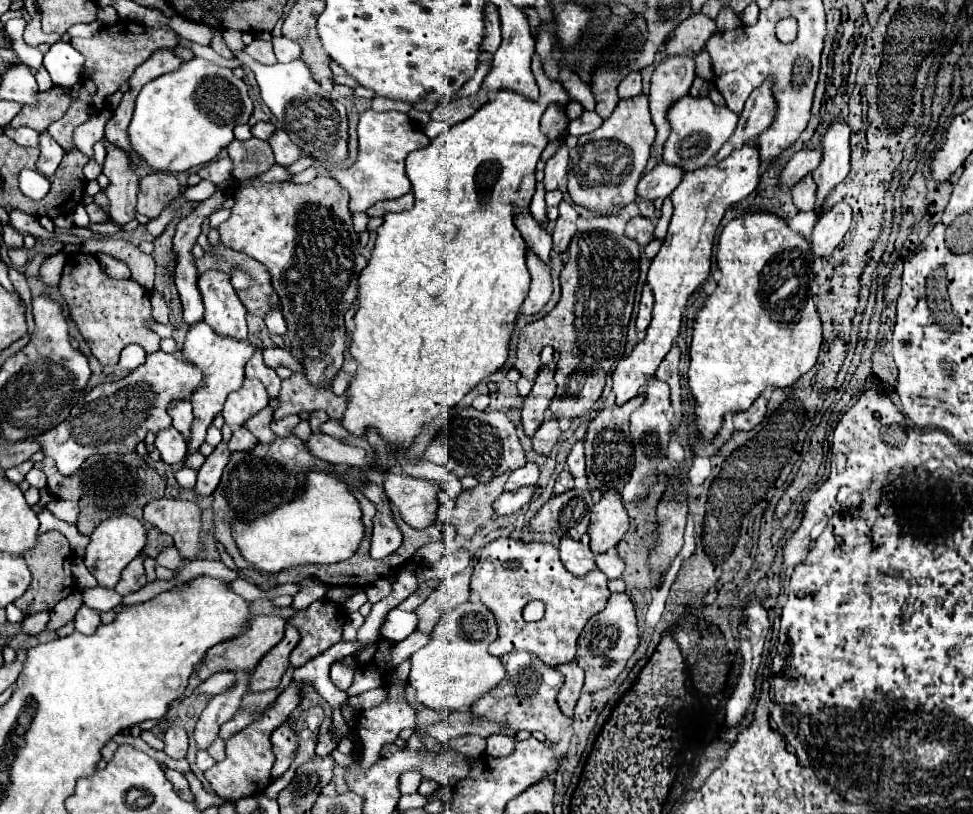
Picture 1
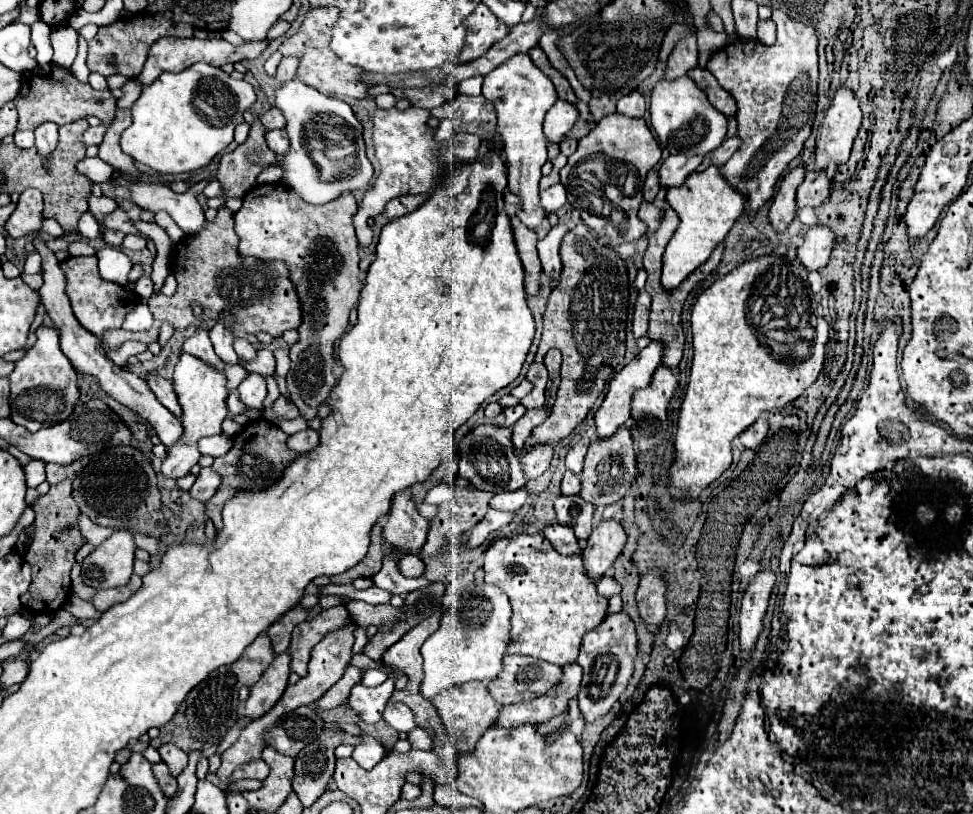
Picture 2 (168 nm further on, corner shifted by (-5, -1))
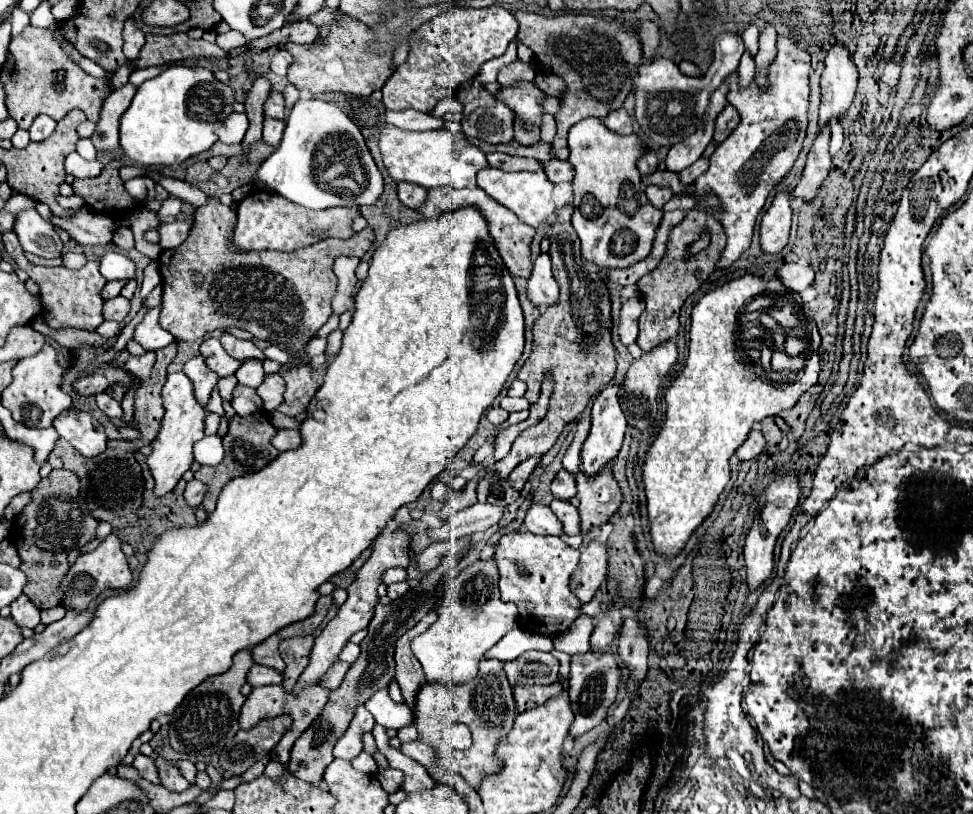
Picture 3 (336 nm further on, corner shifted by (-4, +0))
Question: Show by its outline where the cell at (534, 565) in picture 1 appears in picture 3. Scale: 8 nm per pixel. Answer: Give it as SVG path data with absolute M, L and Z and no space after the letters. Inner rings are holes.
M512 532L504 534L496 544L494 560L500 572L500 596L504 602L514 602L518 606L520 618L526 624L524 628L552 638L566 632L580 616L582 604L568 586L580 560L580 550L570 548L556 536Z

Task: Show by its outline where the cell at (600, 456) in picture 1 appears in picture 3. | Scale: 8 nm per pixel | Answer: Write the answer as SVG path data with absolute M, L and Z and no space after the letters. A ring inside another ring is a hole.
M612 466L602 468L598 476L584 476L584 472L576 474L578 494L570 500L582 518L582 532L588 532L606 520L622 504L622 488L612 474Z

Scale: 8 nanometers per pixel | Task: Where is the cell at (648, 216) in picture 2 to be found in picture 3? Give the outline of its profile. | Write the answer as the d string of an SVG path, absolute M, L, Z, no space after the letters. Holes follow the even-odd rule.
M648 186L648 188L646 188L646 196L648 196L648 200L650 200L650 204L652 204L654 208L660 208L660 210L662 210L662 206L672 198L672 192L668 192L668 188Z

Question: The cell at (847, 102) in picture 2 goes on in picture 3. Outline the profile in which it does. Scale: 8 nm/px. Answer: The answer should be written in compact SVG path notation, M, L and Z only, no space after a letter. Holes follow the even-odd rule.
M834 46L826 56L826 68L822 74L822 104L820 104L820 128L834 118L846 116L856 96L858 72L848 58L844 46Z

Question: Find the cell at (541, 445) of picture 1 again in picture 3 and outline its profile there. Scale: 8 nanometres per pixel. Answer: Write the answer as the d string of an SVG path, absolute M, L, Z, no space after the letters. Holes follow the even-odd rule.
M532 456L532 458L528 458L528 460L520 462L520 464L514 468L514 472L510 474L510 480L512 480L512 486L514 486L518 492L524 488L524 484L526 484L528 476L532 474L532 470L534 470L538 464L540 464L540 458Z

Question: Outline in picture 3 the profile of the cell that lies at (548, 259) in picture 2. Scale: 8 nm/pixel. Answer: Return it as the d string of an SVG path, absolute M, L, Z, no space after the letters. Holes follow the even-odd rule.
M546 252L534 260L532 276L528 280L528 298L534 306L550 306L558 302L558 284L552 276L552 262Z

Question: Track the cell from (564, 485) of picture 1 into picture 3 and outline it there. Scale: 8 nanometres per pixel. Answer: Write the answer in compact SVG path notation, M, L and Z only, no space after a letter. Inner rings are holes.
M562 468L556 474L556 478L552 480L552 494L554 494L554 498L560 498L560 500L570 500L572 496L576 496L574 474L570 474L568 470Z

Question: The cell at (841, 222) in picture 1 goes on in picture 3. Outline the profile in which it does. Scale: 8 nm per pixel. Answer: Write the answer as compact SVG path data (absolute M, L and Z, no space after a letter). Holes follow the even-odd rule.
M784 262L784 266L778 270L778 276L782 278L784 286L792 292L802 292L814 282L814 270L808 262Z

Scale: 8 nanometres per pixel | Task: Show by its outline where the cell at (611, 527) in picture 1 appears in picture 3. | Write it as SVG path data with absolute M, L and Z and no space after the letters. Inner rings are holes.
M592 540L588 548L582 550L580 562L570 578L570 588L578 596L580 602L590 602L600 588L608 566L608 548L604 542Z

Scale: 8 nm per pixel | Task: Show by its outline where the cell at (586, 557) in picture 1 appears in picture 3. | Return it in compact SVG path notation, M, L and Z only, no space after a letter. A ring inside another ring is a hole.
M542 504L530 506L524 524L534 534L544 534L544 536L546 534L550 534L550 536L562 536L564 534L560 520L556 520L552 510L548 506L542 506Z

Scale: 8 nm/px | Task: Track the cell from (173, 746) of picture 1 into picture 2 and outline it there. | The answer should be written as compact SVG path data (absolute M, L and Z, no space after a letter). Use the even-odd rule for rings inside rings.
M167 743L163 747L159 747L159 755L163 759L163 763L169 767L169 773L173 777L179 777L179 773L185 769L187 765L187 753L183 753L179 747L175 747L173 743Z

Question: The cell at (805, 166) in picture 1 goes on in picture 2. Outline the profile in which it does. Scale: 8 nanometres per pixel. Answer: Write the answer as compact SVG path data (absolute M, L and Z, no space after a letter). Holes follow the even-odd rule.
M797 167L797 169L789 171L783 177L781 185L779 185L779 191L777 191L777 195L775 195L773 203L771 203L771 209L769 209L769 221L771 221L771 225L773 225L773 229L777 233L785 231L787 225L795 217L795 211L797 211L797 207L795 207L795 191L797 191L799 183L803 181L803 177L805 177L805 169Z

